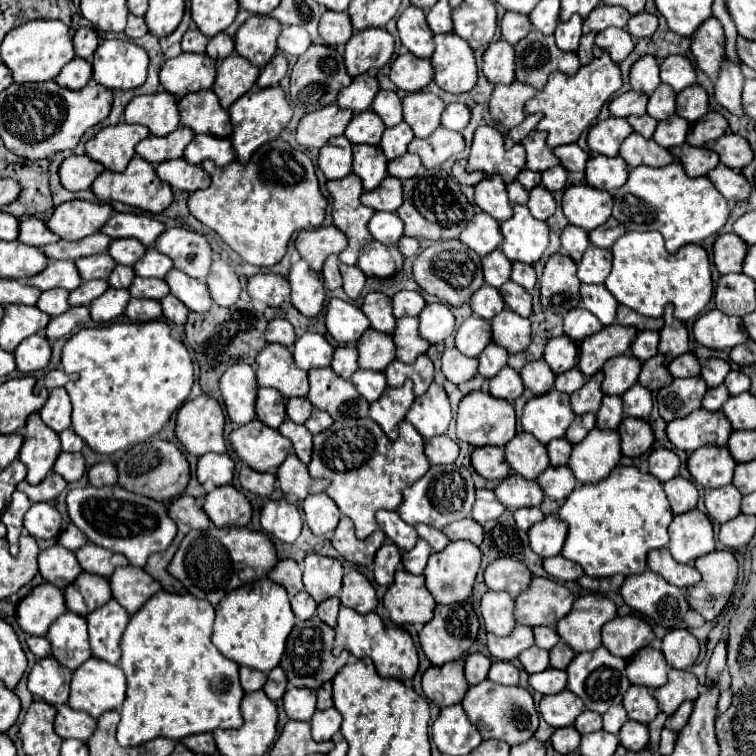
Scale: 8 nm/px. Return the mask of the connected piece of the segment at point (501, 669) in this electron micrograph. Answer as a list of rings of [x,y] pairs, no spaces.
[[[495,659],[489,669],[489,679],[499,685],[517,685],[519,683],[519,669],[511,661]]]

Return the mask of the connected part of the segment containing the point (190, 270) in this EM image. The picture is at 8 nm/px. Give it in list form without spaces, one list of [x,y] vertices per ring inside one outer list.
[[[183,227],[165,229],[155,241],[155,249],[171,257],[175,269],[205,281],[211,267],[211,247],[203,235]]]

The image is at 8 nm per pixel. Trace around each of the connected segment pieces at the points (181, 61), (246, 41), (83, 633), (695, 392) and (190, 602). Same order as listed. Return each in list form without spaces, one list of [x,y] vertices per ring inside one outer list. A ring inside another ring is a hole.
[[[181,53],[179,57],[167,59],[159,71],[159,81],[169,91],[171,95],[183,97],[187,93],[195,93],[201,89],[211,89],[215,81],[215,65],[207,55],[197,55],[197,53]]]
[[[251,15],[233,37],[235,51],[249,59],[257,69],[263,69],[275,57],[279,33],[281,25],[273,17]]]
[[[63,613],[49,629],[47,639],[53,647],[53,657],[75,671],[83,661],[91,657],[87,621],[77,613]]]
[[[701,377],[673,379],[671,385],[659,389],[657,405],[663,421],[687,417],[691,411],[701,409],[701,399],[707,391],[707,383]]]
[[[161,589],[137,613],[131,615],[129,625],[121,637],[121,663],[127,677],[127,697],[121,707],[121,721],[117,727],[117,741],[123,747],[147,743],[155,737],[169,737],[181,741],[187,735],[223,729],[237,729],[243,725],[239,701],[245,695],[239,685],[239,665],[223,657],[211,643],[215,609],[195,595],[173,595]]]

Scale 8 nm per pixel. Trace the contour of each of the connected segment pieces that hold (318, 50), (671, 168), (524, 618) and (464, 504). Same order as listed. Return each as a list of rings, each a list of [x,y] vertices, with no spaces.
[[[311,45],[291,69],[291,101],[305,113],[311,113],[333,103],[339,91],[349,83],[351,77],[347,75],[347,69],[343,65],[343,55],[339,55],[329,45]]]
[[[677,161],[659,169],[651,169],[651,167],[631,169],[627,183],[615,191],[613,201],[615,201],[613,217],[619,223],[623,223],[627,231],[659,231],[665,239],[665,247],[669,253],[675,253],[679,247],[687,243],[701,243],[709,235],[717,233],[729,217],[729,203],[711,185],[709,177],[687,177]]]
[[[533,577],[531,585],[515,599],[515,621],[519,625],[553,627],[573,607],[571,591],[545,577]]]
[[[435,465],[431,467],[419,481],[409,485],[409,489],[403,489],[403,503],[399,505],[399,515],[405,523],[417,525],[425,523],[437,529],[443,529],[445,525],[465,519],[471,513],[471,505],[475,501],[475,487],[473,479],[467,467],[463,465]]]

